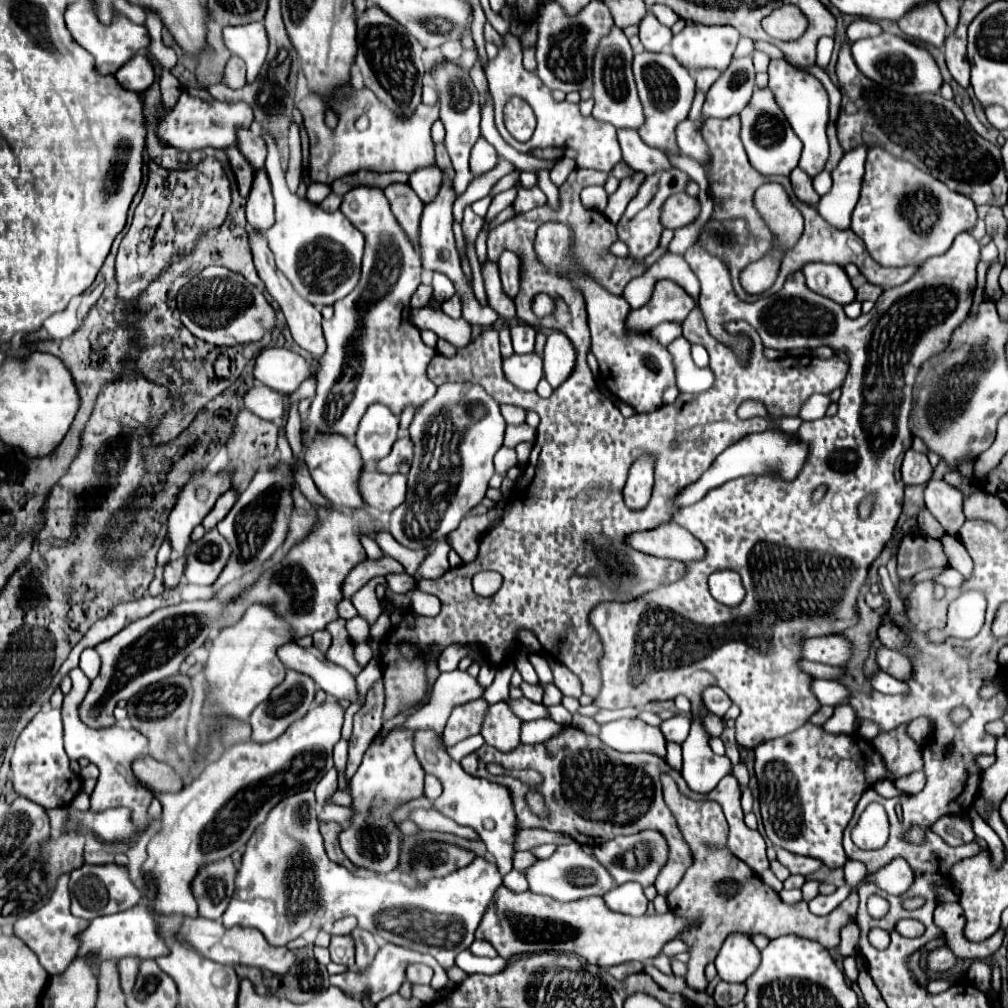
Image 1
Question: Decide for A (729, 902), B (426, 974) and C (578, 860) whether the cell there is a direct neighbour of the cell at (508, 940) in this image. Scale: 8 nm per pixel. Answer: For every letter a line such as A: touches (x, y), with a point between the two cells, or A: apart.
A: touches (683, 917)
B: apart
C: touches (559, 899)

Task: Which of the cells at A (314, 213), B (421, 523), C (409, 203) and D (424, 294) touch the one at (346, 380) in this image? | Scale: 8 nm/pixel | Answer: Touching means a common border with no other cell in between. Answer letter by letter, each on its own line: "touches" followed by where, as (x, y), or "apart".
A: touches (362, 254)
B: touches (427, 401)
C: touches (398, 220)
D: touches (412, 296)

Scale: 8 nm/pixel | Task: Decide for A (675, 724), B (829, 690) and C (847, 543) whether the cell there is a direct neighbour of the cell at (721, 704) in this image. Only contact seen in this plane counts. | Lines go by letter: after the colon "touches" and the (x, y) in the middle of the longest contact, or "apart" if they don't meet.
A: apart
B: apart
C: touches (720, 689)

